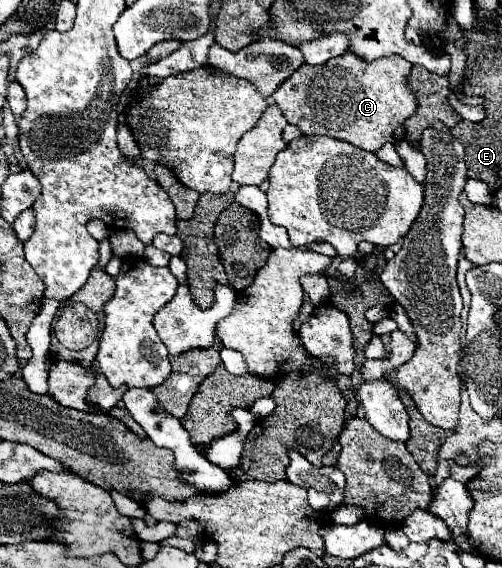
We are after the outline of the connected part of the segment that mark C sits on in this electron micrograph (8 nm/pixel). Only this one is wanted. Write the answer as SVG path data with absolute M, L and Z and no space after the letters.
M342 54L326 64L302 64L270 96L284 118L298 126L304 136L324 134L350 142L362 150L376 152L384 142L404 140L404 120L416 110L416 96L408 90L406 76L412 64L402 56L364 62L356 54Z

